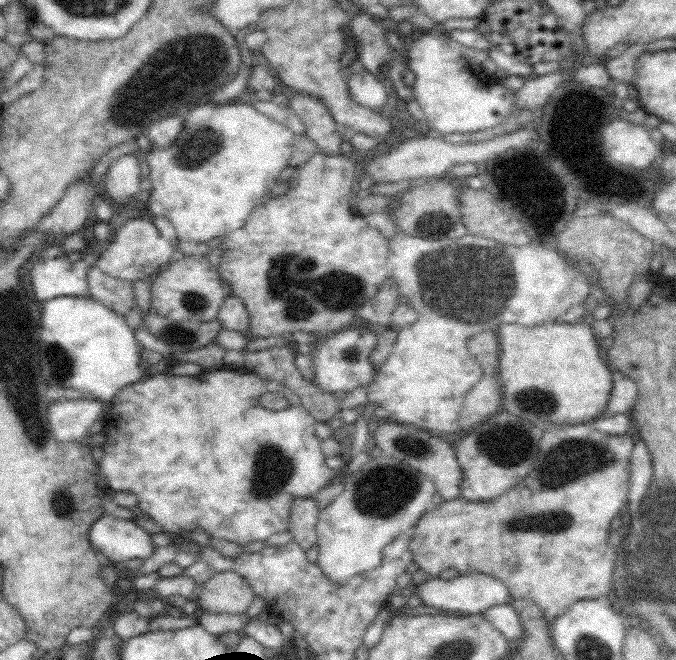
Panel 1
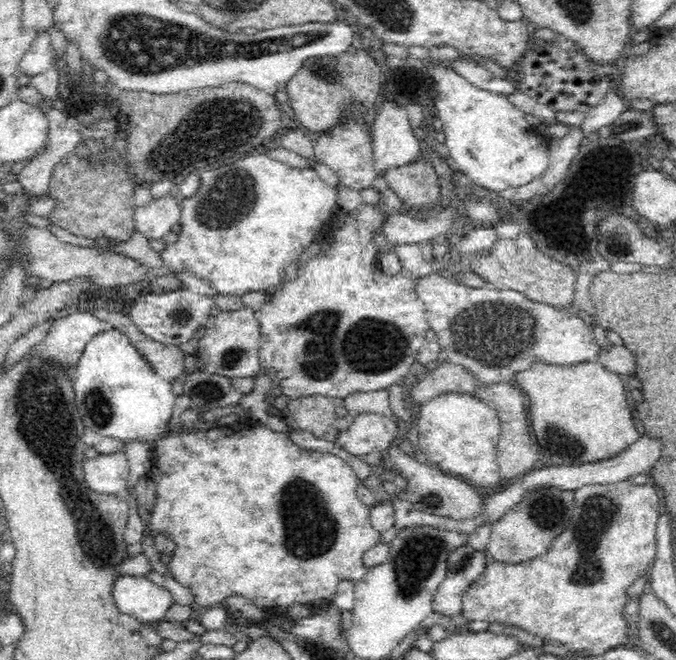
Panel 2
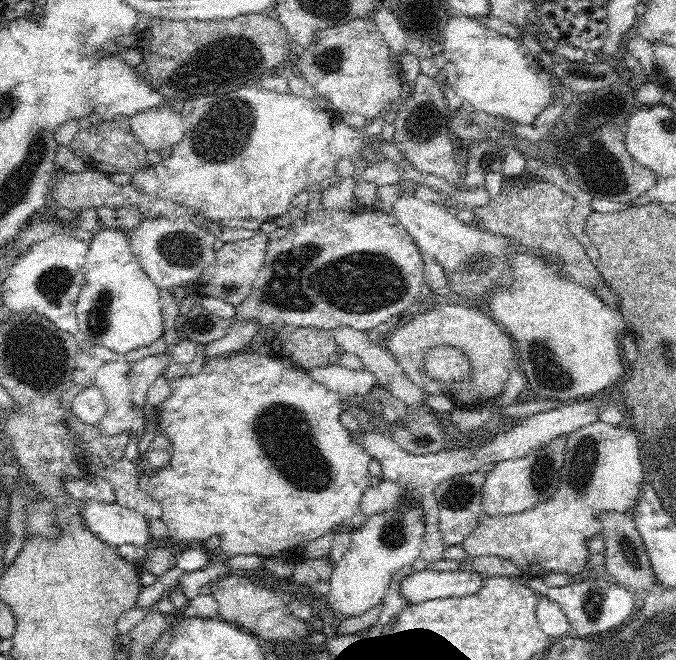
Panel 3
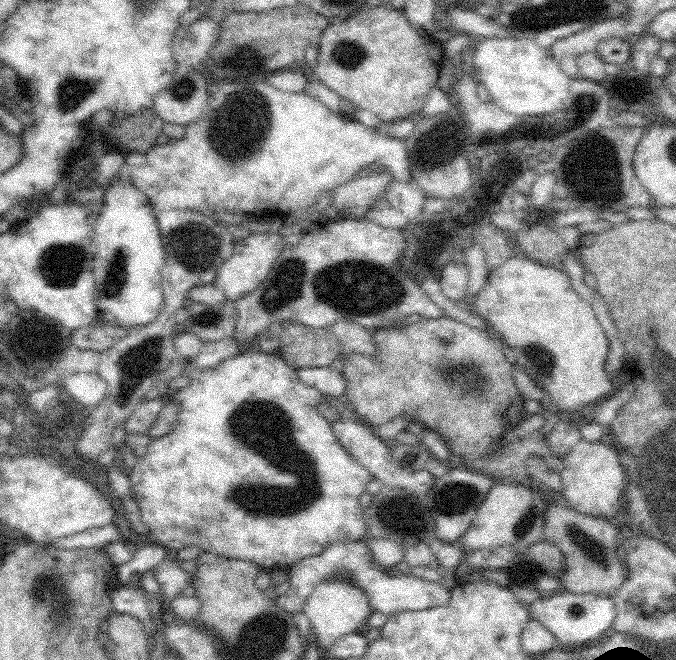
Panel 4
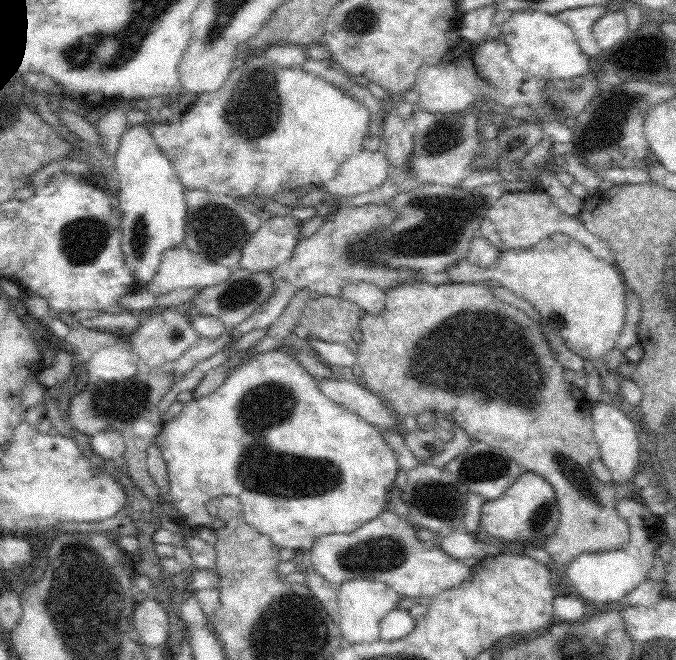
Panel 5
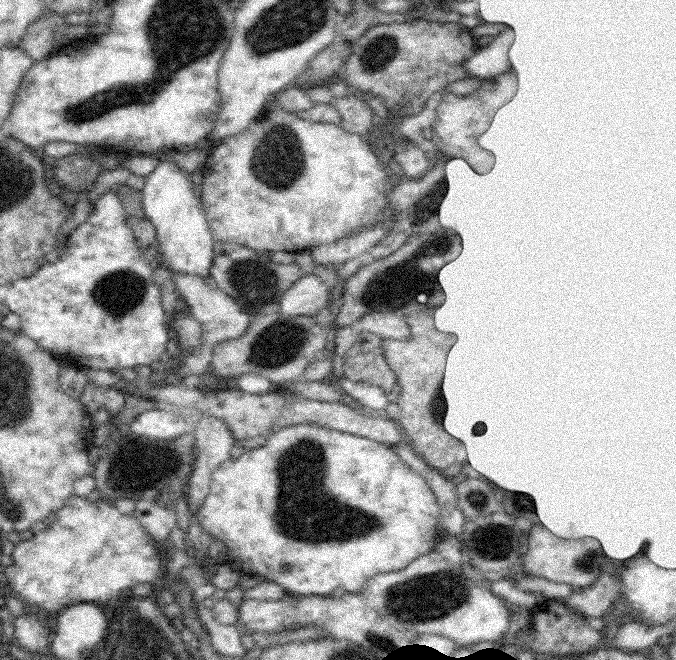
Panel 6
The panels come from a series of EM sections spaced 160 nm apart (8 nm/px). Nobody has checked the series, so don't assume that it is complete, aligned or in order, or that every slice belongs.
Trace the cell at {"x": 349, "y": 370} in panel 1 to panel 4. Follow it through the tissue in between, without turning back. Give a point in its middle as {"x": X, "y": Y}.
{"x": 325, "y": 380}

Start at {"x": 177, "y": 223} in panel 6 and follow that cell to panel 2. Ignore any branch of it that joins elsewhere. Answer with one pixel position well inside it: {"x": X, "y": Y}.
{"x": 118, "y": 393}

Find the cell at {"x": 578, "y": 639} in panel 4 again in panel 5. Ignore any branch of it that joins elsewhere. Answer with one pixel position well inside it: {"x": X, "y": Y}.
{"x": 601, "y": 579}

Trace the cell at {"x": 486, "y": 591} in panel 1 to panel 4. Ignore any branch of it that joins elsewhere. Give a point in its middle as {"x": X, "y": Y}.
{"x": 390, "y": 595}

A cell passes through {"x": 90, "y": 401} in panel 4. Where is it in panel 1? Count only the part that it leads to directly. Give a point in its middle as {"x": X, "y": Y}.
{"x": 70, "y": 420}

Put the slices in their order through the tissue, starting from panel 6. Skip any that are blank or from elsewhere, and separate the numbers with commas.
6, 5, 4, 3, 2, 1

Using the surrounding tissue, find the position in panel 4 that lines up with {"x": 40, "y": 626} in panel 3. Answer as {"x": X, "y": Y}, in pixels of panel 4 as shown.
{"x": 23, "y": 602}

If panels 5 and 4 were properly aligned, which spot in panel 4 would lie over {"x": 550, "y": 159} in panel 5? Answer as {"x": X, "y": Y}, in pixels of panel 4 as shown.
{"x": 531, "y": 191}

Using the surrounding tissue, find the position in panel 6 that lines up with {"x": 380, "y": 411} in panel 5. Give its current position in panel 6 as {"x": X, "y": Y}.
{"x": 426, "y": 449}

